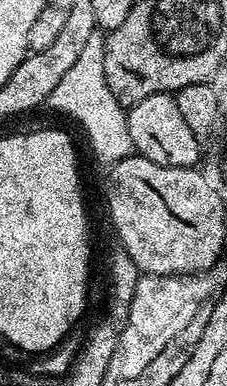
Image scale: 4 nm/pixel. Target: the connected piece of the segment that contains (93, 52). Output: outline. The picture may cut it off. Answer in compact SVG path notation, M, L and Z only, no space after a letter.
M100 29L90 35L78 62L63 74L62 81L55 86L47 102L57 111L75 118L83 126L94 156L106 166L112 166L134 151L130 130L127 128L128 113L107 84L104 71L105 37Z

